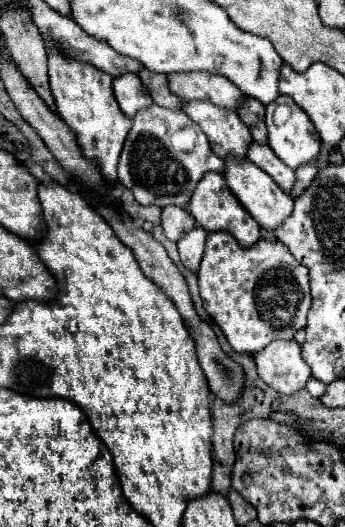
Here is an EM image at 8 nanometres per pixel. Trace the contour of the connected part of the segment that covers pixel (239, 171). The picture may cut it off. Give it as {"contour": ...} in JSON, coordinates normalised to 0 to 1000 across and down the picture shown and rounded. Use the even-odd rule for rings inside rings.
{"contour":[[[652,304],[646,334],[658,342],[658,353],[681,368],[681,376],[745,417],[757,433],[797,436],[849,402],[849,376],[832,372],[832,364],[809,357],[809,349],[797,349],[757,319],[739,319],[739,311],[728,311],[722,304],[704,304],[704,311],[681,311],[681,304]]]}

